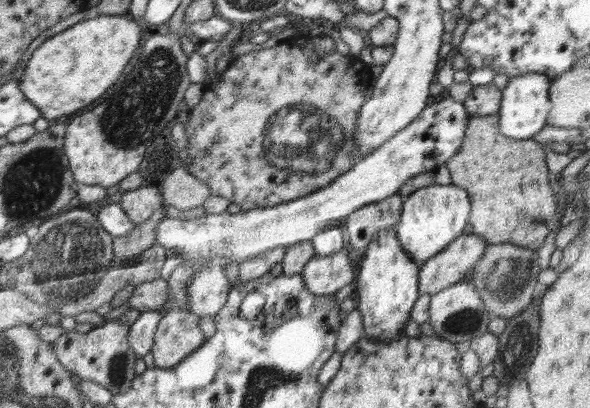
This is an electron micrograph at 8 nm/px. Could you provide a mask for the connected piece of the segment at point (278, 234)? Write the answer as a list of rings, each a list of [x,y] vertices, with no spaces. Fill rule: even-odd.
[[[439,98],[427,106],[408,126],[400,129],[380,148],[354,163],[351,169],[337,176],[329,185],[296,200],[268,208],[230,214],[204,214],[200,218],[159,220],[155,242],[183,260],[202,256],[224,255],[239,264],[277,246],[288,247],[311,240],[319,232],[336,225],[355,210],[398,193],[398,189],[418,173],[433,171],[446,164],[462,146],[469,115],[463,103]]]

